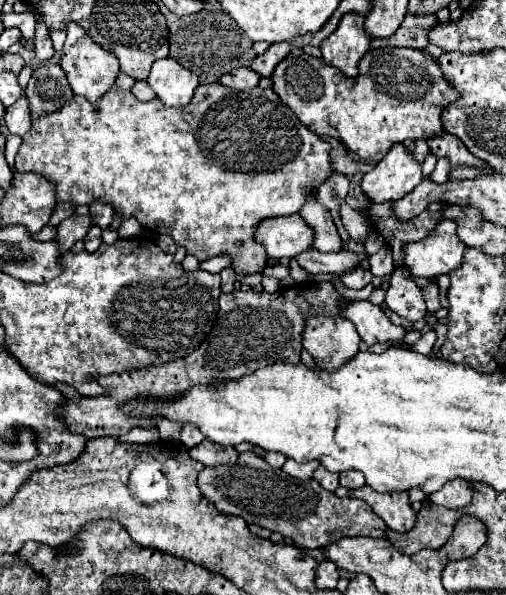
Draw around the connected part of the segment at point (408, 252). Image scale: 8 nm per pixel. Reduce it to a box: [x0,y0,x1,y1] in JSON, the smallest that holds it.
[402,219,466,279]

